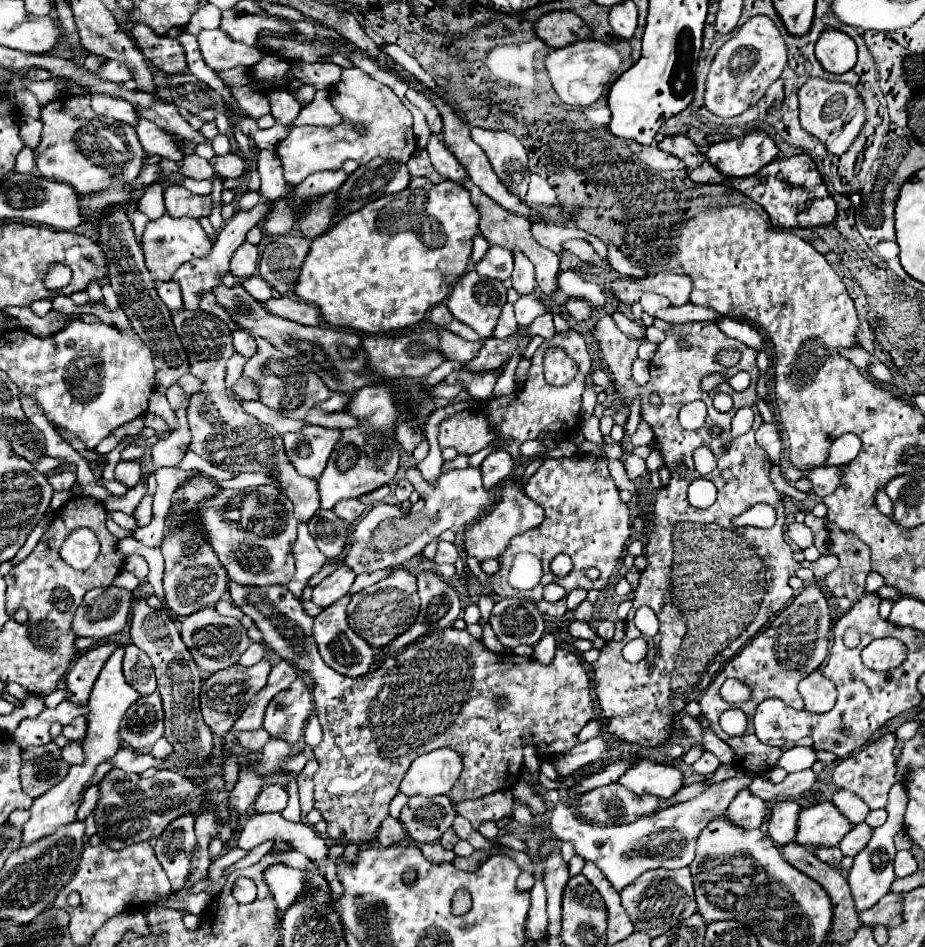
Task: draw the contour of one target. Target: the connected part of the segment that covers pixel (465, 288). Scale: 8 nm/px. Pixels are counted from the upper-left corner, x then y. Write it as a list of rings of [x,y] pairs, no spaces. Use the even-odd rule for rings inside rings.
[[[474,270],[466,272],[464,276],[458,278],[458,282],[452,288],[452,294],[448,296],[446,306],[450,308],[452,316],[460,322],[464,322],[466,326],[470,326],[474,332],[478,332],[478,336],[482,338],[490,338],[494,332],[494,326],[498,322],[500,310],[506,304],[506,288],[500,280],[492,280],[486,276],[476,274]]]

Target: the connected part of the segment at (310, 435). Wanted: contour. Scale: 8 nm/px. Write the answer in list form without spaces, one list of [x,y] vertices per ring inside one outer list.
[[[306,426],[300,432],[284,434],[286,456],[300,476],[318,480],[326,468],[326,462],[338,438],[340,438],[340,430]]]

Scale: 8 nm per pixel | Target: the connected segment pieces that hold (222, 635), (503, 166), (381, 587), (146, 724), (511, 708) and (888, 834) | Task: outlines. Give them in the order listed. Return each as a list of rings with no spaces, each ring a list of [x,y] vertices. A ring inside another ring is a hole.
[[[212,606],[202,608],[182,620],[182,640],[188,646],[188,650],[192,652],[196,664],[208,672],[218,672],[218,670],[234,666],[240,660],[240,654],[250,644],[250,638],[246,636],[246,628],[240,624],[240,620],[220,616],[216,612],[216,608],[212,608]]]
[[[472,128],[472,140],[486,152],[500,182],[518,198],[528,190],[528,156],[522,142],[510,132]]]
[[[396,568],[374,586],[352,596],[348,604],[348,626],[372,648],[382,648],[388,646],[396,636],[404,634],[416,622],[418,610],[420,598],[416,576],[404,568]]]
[[[158,692],[150,696],[142,696],[136,704],[132,704],[132,708],[128,708],[128,712],[124,714],[124,720],[120,722],[122,748],[130,748],[136,752],[142,752],[144,748],[148,748],[150,752],[150,748],[158,738],[162,738],[162,734],[164,734],[164,712],[162,712],[162,700]]]
[[[228,582],[228,592],[230,592],[230,598],[232,602],[246,614],[254,620],[254,624],[258,626],[258,630],[264,634],[264,640],[266,644],[270,644],[274,648],[274,652],[282,658],[282,660],[288,660],[288,664],[292,664],[294,668],[300,668],[304,672],[308,672],[314,680],[314,708],[316,708],[316,714],[318,714],[318,720],[320,720],[320,726],[322,726],[322,742],[314,748],[314,756],[318,758],[320,762],[320,768],[316,770],[314,774],[314,808],[320,810],[322,818],[326,820],[328,824],[328,838],[332,838],[334,842],[338,844],[356,844],[356,842],[372,842],[376,840],[376,832],[380,830],[380,824],[384,818],[388,818],[388,804],[390,800],[398,794],[398,786],[400,786],[400,780],[404,778],[404,772],[410,768],[412,760],[420,754],[426,754],[430,750],[436,750],[436,748],[452,748],[456,750],[460,756],[462,756],[462,762],[464,762],[464,770],[462,770],[462,776],[460,780],[456,782],[456,786],[452,788],[450,792],[450,798],[454,802],[460,802],[460,800],[468,800],[468,798],[482,798],[484,794],[492,794],[494,790],[506,790],[510,788],[518,778],[520,778],[520,772],[522,772],[522,738],[520,738],[520,732],[522,730],[530,730],[534,734],[534,748],[544,754],[546,760],[554,758],[556,754],[564,752],[564,750],[570,750],[572,746],[578,744],[578,732],[594,718],[596,714],[596,706],[590,698],[590,678],[586,674],[586,670],[582,668],[582,662],[578,658],[578,654],[574,654],[570,648],[558,648],[556,650],[556,658],[552,664],[548,666],[542,666],[540,662],[532,660],[532,658],[520,658],[516,654],[510,654],[510,656],[500,656],[500,654],[494,654],[490,652],[488,648],[484,648],[484,644],[476,638],[472,638],[468,632],[464,630],[456,630],[456,628],[446,628],[442,630],[440,634],[432,634],[432,636],[426,636],[426,640],[416,640],[412,642],[410,646],[406,646],[404,650],[400,650],[396,656],[392,658],[386,658],[374,672],[368,672],[366,676],[362,678],[346,678],[338,672],[334,672],[330,666],[326,666],[326,662],[322,660],[318,648],[316,648],[316,640],[312,640],[312,624],[314,624],[314,616],[308,616],[302,608],[302,602],[296,600],[292,596],[292,592],[286,588],[286,586],[268,586],[268,588],[256,588],[256,586],[240,586],[236,582]],[[496,698],[506,698],[508,700],[508,706],[506,708],[500,708],[494,704]]]
[[[894,784],[890,794],[888,794],[888,804],[886,804],[886,810],[888,810],[888,820],[874,830],[870,842],[866,844],[866,848],[862,852],[856,854],[854,858],[854,864],[850,868],[850,874],[848,874],[848,884],[852,888],[852,894],[854,894],[854,902],[856,902],[856,910],[866,910],[866,908],[872,908],[892,886],[894,882],[894,868],[892,868],[892,862],[894,862],[894,856],[896,856],[896,848],[894,848],[894,836],[904,828],[902,820],[904,820],[904,810],[906,810],[906,802],[908,802],[908,792],[904,788],[904,784]]]

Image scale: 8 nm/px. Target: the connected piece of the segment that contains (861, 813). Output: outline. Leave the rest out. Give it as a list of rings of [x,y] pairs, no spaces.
[[[838,790],[832,796],[832,804],[840,810],[840,814],[844,814],[844,818],[848,818],[852,824],[860,824],[864,822],[864,818],[868,816],[870,808],[862,802],[862,798],[858,798],[854,792],[848,790]]]

